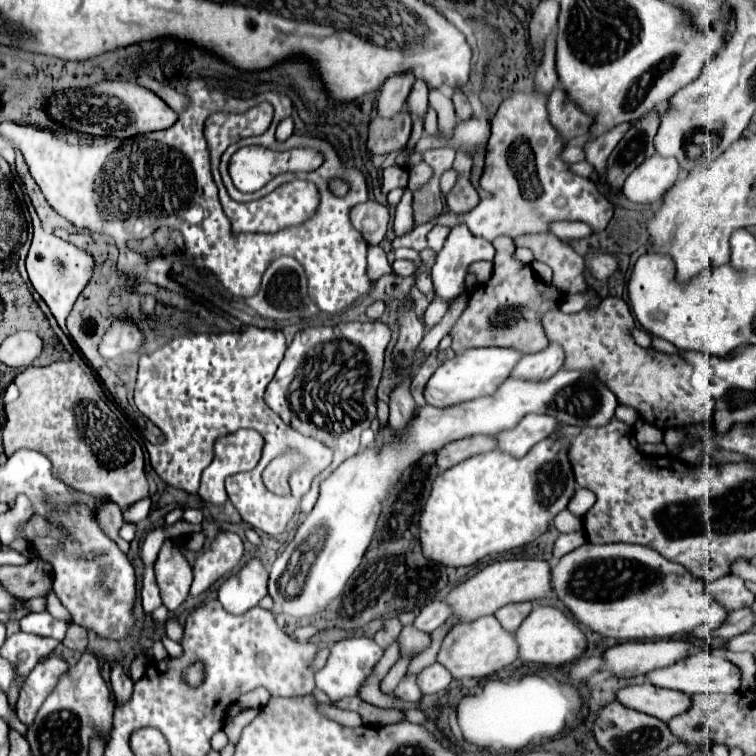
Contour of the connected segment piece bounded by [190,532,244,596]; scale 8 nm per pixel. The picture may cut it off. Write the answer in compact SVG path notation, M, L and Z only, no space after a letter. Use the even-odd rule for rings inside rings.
M221 532L218 535L225 535L225 541L218 541L217 536L208 550L202 550L198 554L198 560L192 566L194 578L190 594L194 596L204 592L222 574L232 570L242 558L244 546L237 534Z

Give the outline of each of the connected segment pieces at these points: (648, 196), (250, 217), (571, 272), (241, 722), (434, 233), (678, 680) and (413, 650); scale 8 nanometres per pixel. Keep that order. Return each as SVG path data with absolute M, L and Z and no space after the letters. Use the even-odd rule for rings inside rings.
M650 156L624 182L622 194L634 204L658 202L680 174L680 164L672 158Z
M214 168L214 182L216 182L218 192L220 192L220 202L222 202L224 214L230 218L232 230L236 234L238 232L264 232L264 234L272 234L272 232L278 232L282 228L302 224L302 222L306 222L306 220L310 220L314 216L314 210L316 210L316 206L320 202L320 194L318 194L316 184L304 182L304 180L294 180L294 182L282 184L280 188L276 188L272 194L264 196L262 200L254 200L254 202L246 202L246 204L240 204L240 202L236 202L236 200L232 200L228 196L228 192L226 192L226 188L224 188L216 168Z
M552 232L520 236L514 240L514 246L526 246L534 252L536 260L546 262L554 270L552 284L564 294L584 294L592 290L584 278L584 258Z
M256 709L242 712L237 716L230 718L225 724L224 732L226 732L226 736L228 736L228 740L230 740L232 744L236 744L236 742L240 740L240 732L242 732L242 728L248 726L248 724L254 720L257 713L258 711Z
M434 226L434 228L430 230L430 234L428 234L428 246L430 246L434 252L438 252L438 250L442 248L442 244L446 242L448 232L450 232L450 228L446 228L446 226Z
M698 652L694 656L688 656L684 660L678 660L678 664L670 664L664 668L658 668L654 672L646 674L648 682L658 688L670 688L680 690L684 694L700 694L700 692L738 692L740 690L740 670L724 658L722 652Z
M404 626L400 636L398 636L398 646L400 646L400 658L408 656L414 658L418 656L422 650L426 650L430 646L432 638L428 632L418 632L412 626Z

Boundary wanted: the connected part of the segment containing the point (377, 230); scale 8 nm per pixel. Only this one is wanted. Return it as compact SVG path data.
M368 200L362 204L356 204L350 210L350 222L352 226L364 236L368 244L380 244L382 238L386 236L386 228L390 224L390 214L388 208Z

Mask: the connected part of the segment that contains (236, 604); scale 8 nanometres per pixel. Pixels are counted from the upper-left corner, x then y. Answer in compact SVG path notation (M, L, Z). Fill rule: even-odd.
M258 558L248 560L242 570L230 576L218 588L218 600L230 614L244 614L252 606L256 606L268 592L268 570Z

